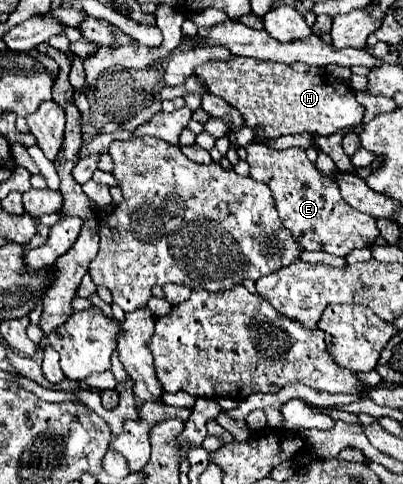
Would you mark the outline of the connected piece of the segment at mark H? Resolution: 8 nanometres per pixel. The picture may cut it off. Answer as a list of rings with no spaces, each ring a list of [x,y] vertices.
[[[230,57],[226,61],[208,61],[200,65],[194,69],[194,75],[204,83],[208,93],[222,97],[228,105],[232,105],[242,113],[244,125],[256,129],[254,143],[264,143],[270,139],[278,139],[282,135],[298,135],[298,133],[332,135],[344,127],[358,125],[364,115],[364,107],[356,101],[354,91],[346,83],[326,75],[296,73],[292,71],[292,67],[286,67],[282,63],[258,63],[258,61],[254,63],[254,59]]]

